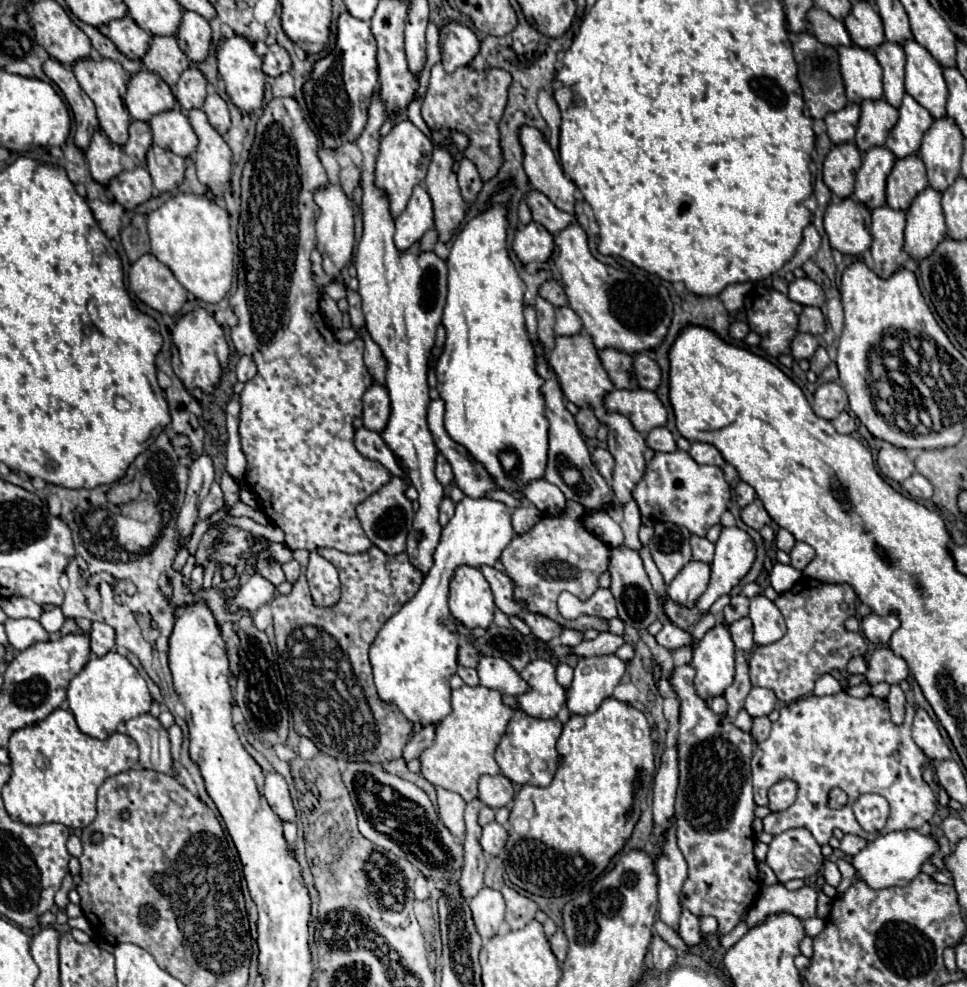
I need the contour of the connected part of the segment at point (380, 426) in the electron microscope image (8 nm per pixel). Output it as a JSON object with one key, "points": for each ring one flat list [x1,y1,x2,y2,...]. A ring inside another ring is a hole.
{"points":[[372,384,364,392,362,400,364,400,364,426,374,432,382,432,390,416,388,390,382,384]]}

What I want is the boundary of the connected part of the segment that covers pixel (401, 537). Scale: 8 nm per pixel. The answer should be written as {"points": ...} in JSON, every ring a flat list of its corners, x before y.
{"points":[[392,476,388,484,384,484,378,492,368,496,368,500,356,508,366,536,372,540,374,546,378,546,384,554,390,554,390,556,406,550,406,536,412,528,414,510,412,510,412,502,404,496,404,490,408,484,410,484,410,480,402,480,402,478]]}

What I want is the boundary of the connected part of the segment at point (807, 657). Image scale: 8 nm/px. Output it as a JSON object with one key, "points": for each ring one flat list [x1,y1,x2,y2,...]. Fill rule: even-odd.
{"points":[[800,578,788,592,780,594,778,600,774,602,778,606,778,610,782,612,788,632,782,640,778,640,776,644,770,646,760,646,758,650,754,650,752,658,750,658,750,680,752,686,764,686,774,690,776,698,790,704,798,698,804,698,808,694,812,694,814,690,814,682,832,672,832,668,840,668,846,670,846,664,850,658,854,656,866,656,866,642,862,638,862,634,858,632,850,632,844,628,846,618,854,616,856,612,856,594,848,584,826,584,814,578]]}

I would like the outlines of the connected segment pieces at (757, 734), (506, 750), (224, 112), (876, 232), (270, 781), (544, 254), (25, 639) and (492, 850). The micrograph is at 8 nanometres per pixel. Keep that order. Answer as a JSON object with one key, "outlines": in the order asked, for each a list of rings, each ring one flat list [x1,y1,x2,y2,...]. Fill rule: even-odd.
{"outlines":[[[766,716,754,718,754,724,752,724,750,734,752,734,758,742,764,742,764,740,770,736,770,726,772,726,772,722,770,722]],[[503,695,502,701,507,706,514,708,514,716,506,728,506,734,502,736,498,748,496,748,496,762,506,778,510,778,514,784,530,784,530,786,548,786,556,774,558,768,558,752,556,752,556,740,562,732,562,722,558,718,542,720,528,716,524,710,520,710,516,698]],[[210,94,202,106,202,110,206,112,208,116,208,122,212,124,212,128,218,132,218,134,226,134,228,128,230,128,230,114,228,114,228,106,226,102,218,96,218,94]],[[888,206,872,210,872,258,874,258,874,272,880,278,892,276,898,270,898,254,904,246,904,212,892,210]],[[276,770,266,772,266,782,264,782,262,794,266,796,266,800,272,806,272,810,282,818,282,822,296,820,292,798,290,798,290,790,288,790,288,784,286,784,282,774,278,774]],[[530,222,516,234,512,248,522,264,546,262,554,252,554,238,544,226]],[[8,618,4,628,6,628,10,644,16,650,26,650,28,646,32,646,36,642,48,642,52,638,44,630,44,626,38,620,32,620,32,618,20,618,20,620]],[[490,822,490,824,486,824,486,826,482,828,480,844,482,844,482,848,484,848,486,854,490,854,490,856,498,856,500,850,504,848,506,840,508,840,508,832,506,832,506,828,504,828,502,824,498,824,498,822]]]}

